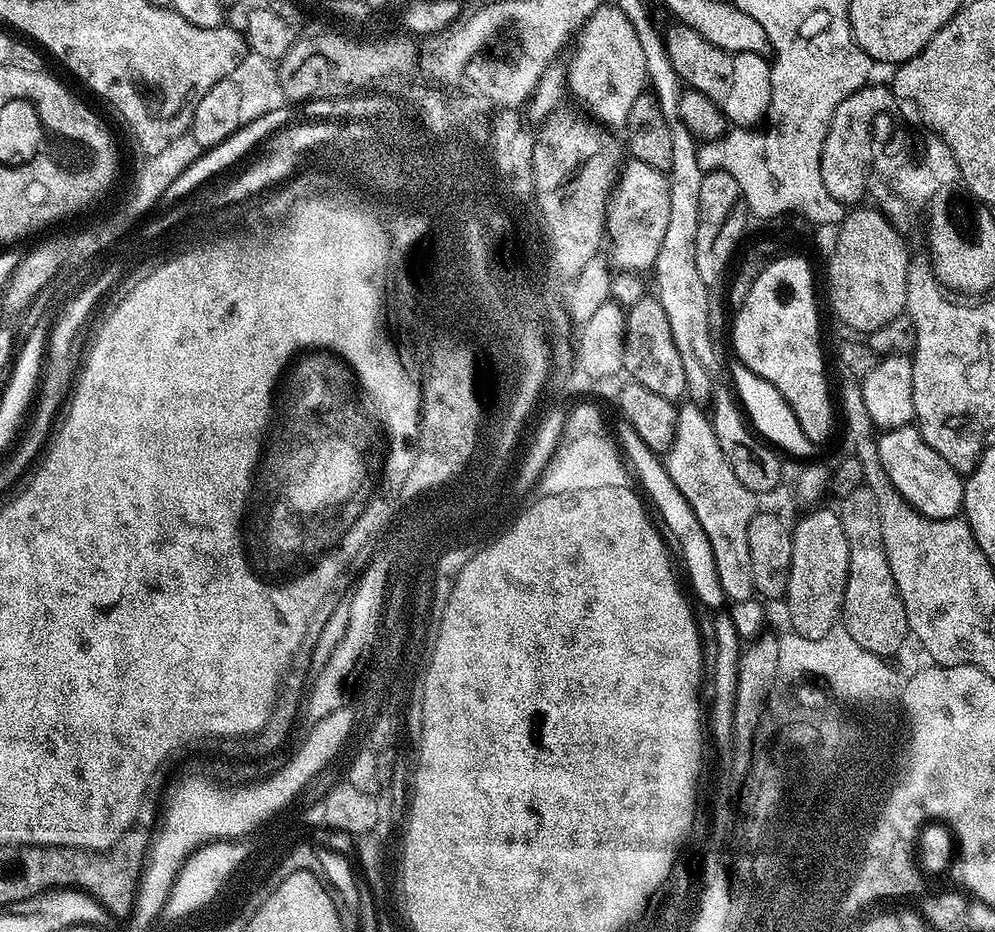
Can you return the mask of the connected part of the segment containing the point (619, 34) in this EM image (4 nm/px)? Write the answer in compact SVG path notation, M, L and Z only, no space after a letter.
M603 2L585 21L577 40L578 49L567 65L571 95L584 102L585 109L600 124L612 130L623 129L633 103L648 86L645 55L634 26L612 2Z

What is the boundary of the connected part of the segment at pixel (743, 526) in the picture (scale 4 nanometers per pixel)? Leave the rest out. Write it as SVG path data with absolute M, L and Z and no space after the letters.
M684 402L676 409L676 433L674 442L666 454L668 473L678 486L682 498L690 502L698 522L702 522L702 530L706 530L706 538L710 538L710 550L714 550L714 566L718 566L718 582L722 582L725 601L737 604L746 602L756 596L754 590L754 573L750 566L750 518L754 518L758 511L758 496L742 486L738 477L731 469L728 461L728 454L720 447L718 438L712 428L712 421L709 413L701 405L691 402Z

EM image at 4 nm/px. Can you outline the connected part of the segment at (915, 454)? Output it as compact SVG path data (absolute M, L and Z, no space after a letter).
M919 427L887 429L879 437L878 454L886 474L890 474L890 482L894 482L898 494L906 498L911 508L935 520L951 520L961 515L964 506L964 480L961 473L953 470L950 462L946 462L938 450L924 441Z

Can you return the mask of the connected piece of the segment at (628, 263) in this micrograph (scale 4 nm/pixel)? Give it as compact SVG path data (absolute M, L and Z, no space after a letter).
M629 159L619 173L619 179L610 194L607 212L607 239L612 239L612 256L615 267L634 273L651 269L658 248L665 237L670 217L670 186L667 175L645 162Z

